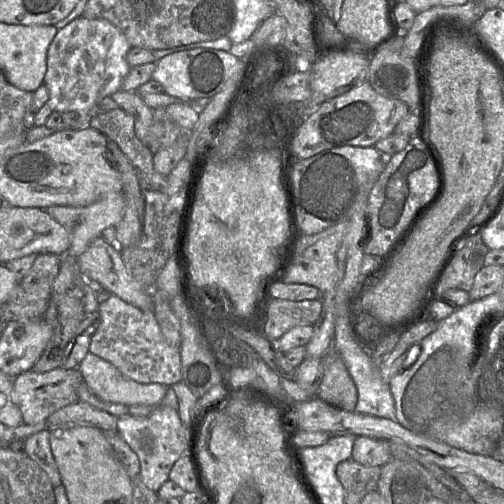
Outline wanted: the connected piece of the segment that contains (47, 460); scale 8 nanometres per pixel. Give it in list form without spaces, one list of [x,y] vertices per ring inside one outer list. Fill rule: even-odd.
[[[44,429],[24,440],[25,452],[33,459],[48,475],[52,485],[62,485],[58,465],[50,444],[50,431]]]

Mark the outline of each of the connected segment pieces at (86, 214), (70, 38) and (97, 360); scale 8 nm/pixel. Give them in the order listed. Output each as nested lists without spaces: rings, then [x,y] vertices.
[[[110,192],[87,206],[53,205],[46,212],[67,229],[72,229],[68,255],[78,257],[104,229],[123,219],[126,199],[122,192]]]
[[[79,16],[58,29],[47,50],[47,70],[43,84],[48,88],[48,102],[53,111],[60,114],[70,111],[79,112],[81,120],[72,120],[72,128],[70,129],[79,130],[89,127],[92,113],[97,111],[99,102],[121,89],[124,78],[132,68],[126,59],[130,49],[131,45],[124,34],[105,19],[88,19]]]
[[[88,352],[78,366],[83,382],[97,397],[126,406],[161,404],[169,387],[164,384],[143,384],[123,375],[110,362]]]

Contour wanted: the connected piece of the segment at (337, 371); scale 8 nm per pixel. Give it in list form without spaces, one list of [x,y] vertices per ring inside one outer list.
[[[334,336],[333,345],[326,352],[326,354],[321,357],[321,360],[323,367],[323,377],[319,385],[317,397],[321,398],[323,401],[329,403],[330,405],[336,406],[340,409],[347,411],[355,410],[358,398],[357,388],[351,375],[347,370],[347,367],[341,355],[334,348]]]

